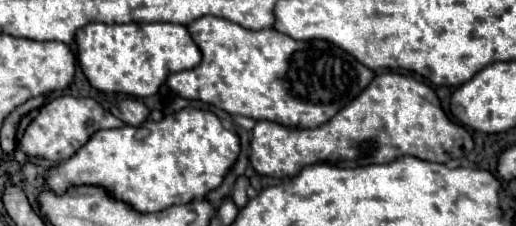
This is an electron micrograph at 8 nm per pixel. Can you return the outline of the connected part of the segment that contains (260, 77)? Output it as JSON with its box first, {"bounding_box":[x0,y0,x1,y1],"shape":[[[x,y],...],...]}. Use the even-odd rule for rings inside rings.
{"bounding_box":[166,16,372,128],"shape":[[[202,16],[186,28],[202,52],[202,62],[192,70],[170,74],[166,86],[186,100],[206,102],[228,114],[270,120],[288,128],[316,128],[372,80],[372,70],[328,42],[296,42],[272,28],[252,32],[214,16]]]}

